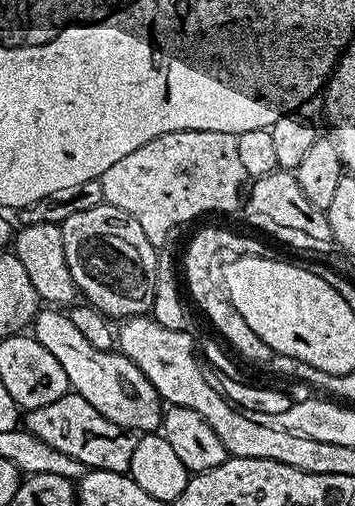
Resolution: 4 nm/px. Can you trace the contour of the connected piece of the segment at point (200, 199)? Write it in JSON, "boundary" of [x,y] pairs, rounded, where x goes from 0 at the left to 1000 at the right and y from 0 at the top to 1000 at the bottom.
{"boundary":[[[507,257],[437,269],[403,292],[380,292],[380,300],[313,324],[282,354],[296,399],[358,419],[414,458],[414,474],[451,490],[479,476],[476,460],[496,447],[597,415],[645,423],[668,405],[670,413],[685,399],[696,346],[673,318],[665,265]]]}

